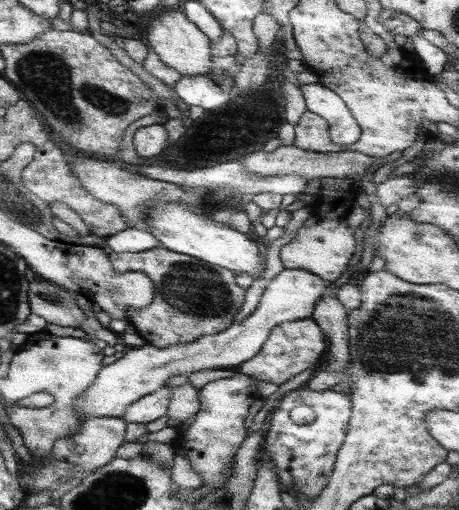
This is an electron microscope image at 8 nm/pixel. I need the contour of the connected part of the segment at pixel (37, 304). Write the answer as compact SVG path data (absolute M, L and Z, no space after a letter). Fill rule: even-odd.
M37 279L29 286L29 309L44 323L77 328L87 320L71 293L45 280Z

